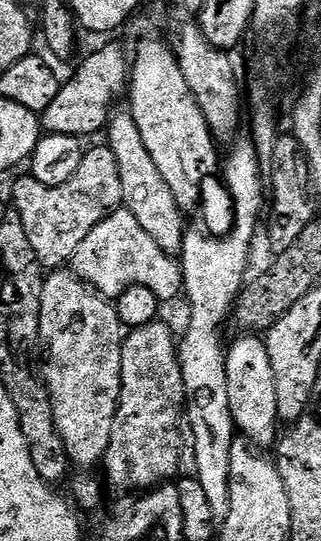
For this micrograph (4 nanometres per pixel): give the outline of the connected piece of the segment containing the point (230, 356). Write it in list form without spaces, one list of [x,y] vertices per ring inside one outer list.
[[[240,335],[226,349],[226,388],[230,391],[230,411],[237,430],[257,447],[275,446],[278,441],[276,425],[278,415],[278,390],[274,383],[274,366],[270,363],[267,344],[256,335]]]

